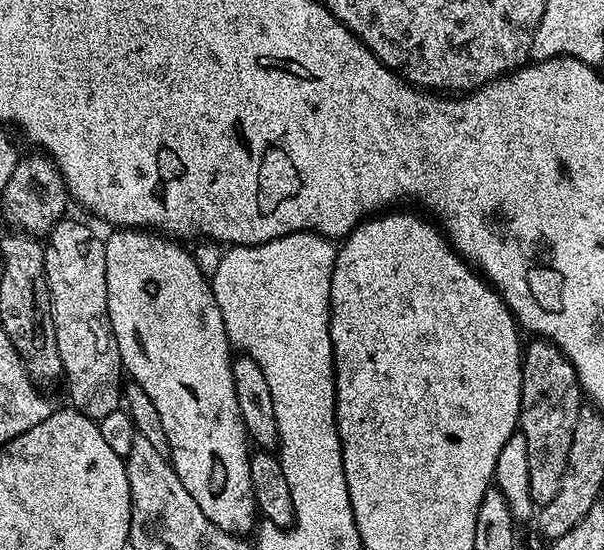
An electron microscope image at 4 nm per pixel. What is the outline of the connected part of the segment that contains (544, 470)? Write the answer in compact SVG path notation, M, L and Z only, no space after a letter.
M534 340L531 346L525 347L522 355L522 407L520 408L520 416L518 417L518 425L520 427L520 438L526 441L526 486L530 489L530 498L535 502L535 507L541 508L544 504L548 504L556 497L556 491L560 488L560 480L564 480L564 468L568 464L568 448L572 445L572 428L576 428L576 420L578 419L578 407L583 405L584 395L582 387L578 385L578 377L572 368L572 364L564 356L564 352L560 352L558 346L554 346L551 342L545 340Z

